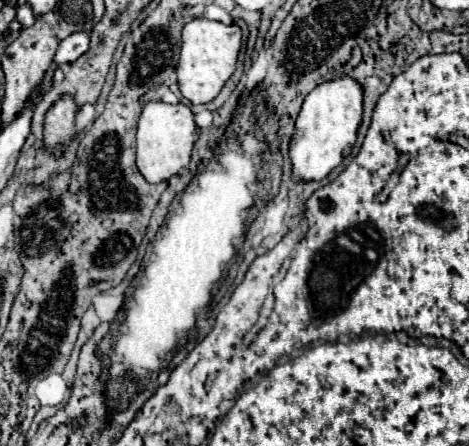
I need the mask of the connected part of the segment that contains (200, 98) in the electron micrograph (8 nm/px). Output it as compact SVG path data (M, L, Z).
M196 18L188 22L182 30L182 52L176 66L178 86L182 96L188 98L192 104L206 104L214 100L220 94L226 80L236 70L240 40L242 40L242 30L236 24L226 26L222 22L212 22L206 18Z

